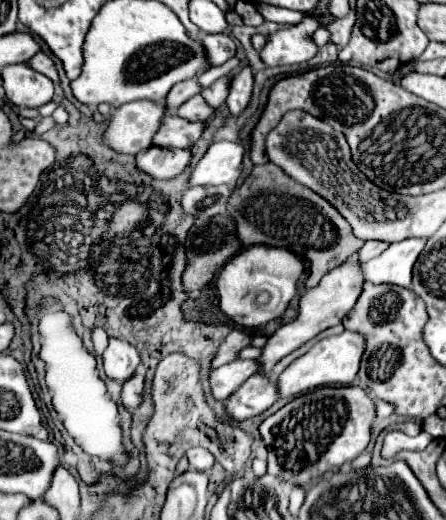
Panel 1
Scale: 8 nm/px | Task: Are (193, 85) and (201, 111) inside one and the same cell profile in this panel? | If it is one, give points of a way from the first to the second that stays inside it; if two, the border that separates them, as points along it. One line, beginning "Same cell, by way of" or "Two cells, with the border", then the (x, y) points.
Two cells, with the border (175, 114), (179, 106), (182, 106), (189, 98), (201, 95)

